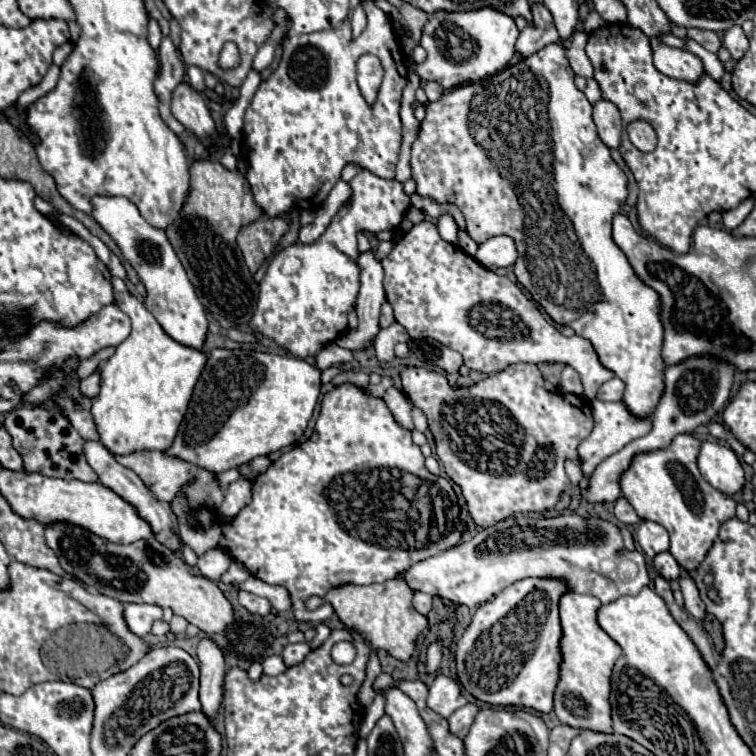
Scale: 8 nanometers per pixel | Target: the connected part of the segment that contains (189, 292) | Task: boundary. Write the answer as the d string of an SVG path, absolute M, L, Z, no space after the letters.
M97 196L93 198L93 214L91 214L105 232L111 234L111 238L121 248L125 260L131 262L131 266L137 270L141 282L147 288L145 306L147 310L157 318L157 322L163 326L163 330L177 342L193 348L203 348L205 334L207 334L207 318L205 310L193 290L193 284L189 282L175 250L171 248L165 232L161 228L151 226L129 202L127 198L109 198L109 196Z

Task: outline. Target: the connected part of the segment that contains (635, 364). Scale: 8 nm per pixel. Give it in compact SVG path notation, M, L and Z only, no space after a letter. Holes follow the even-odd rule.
M553 42L523 62L539 80L545 82L547 104L545 86L541 86L533 74L517 70L517 64L473 84L471 92L465 88L469 105L465 105L465 98L455 98L455 89L451 94L450 91L444 92L439 100L427 104L427 116L419 126L411 156L417 194L431 198L437 204L455 204L465 216L467 234L477 244L501 234L511 236L519 250L515 262L517 280L557 324L571 326L575 334L593 344L599 362L625 382L623 402L627 410L635 418L647 418L653 414L665 390L665 362L661 356L663 324L659 294L635 274L627 256L611 238L611 220L629 194L627 176L613 162L609 148L597 136L591 118L591 104L573 84L575 74L565 58L565 48L559 42ZM525 102L535 102L541 110L525 110ZM543 110L547 112L547 120L539 120L537 124L533 122L533 116L527 116L531 122L525 122L525 114L539 116Z

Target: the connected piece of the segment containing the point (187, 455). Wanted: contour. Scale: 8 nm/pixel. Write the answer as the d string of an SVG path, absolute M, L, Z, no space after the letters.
M213 350L195 386L185 420L181 422L173 444L163 454L185 460L189 464L201 466L217 474L247 464L257 456L277 452L285 446L295 444L303 436L307 422L313 416L315 404L319 400L319 390L321 390L321 372L301 358L289 354L277 356L247 350Z

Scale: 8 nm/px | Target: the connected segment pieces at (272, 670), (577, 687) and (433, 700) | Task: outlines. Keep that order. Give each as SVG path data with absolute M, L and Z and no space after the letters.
M267 656L265 660L263 660L263 672L265 674L269 674L269 676L277 676L277 674L281 674L281 672L285 672L287 670L287 666L285 666L285 662L283 662L283 658L281 656Z
M569 592L561 598L561 678L555 690L555 714L557 718L577 730L593 730L613 734L611 726L611 670L621 654L621 646L597 624L597 610L601 602L593 596L581 596Z
M443 674L435 676L435 682L429 686L429 698L427 698L427 706L431 710L435 710L437 714L449 718L457 708L465 706L467 698L461 692L461 686Z

